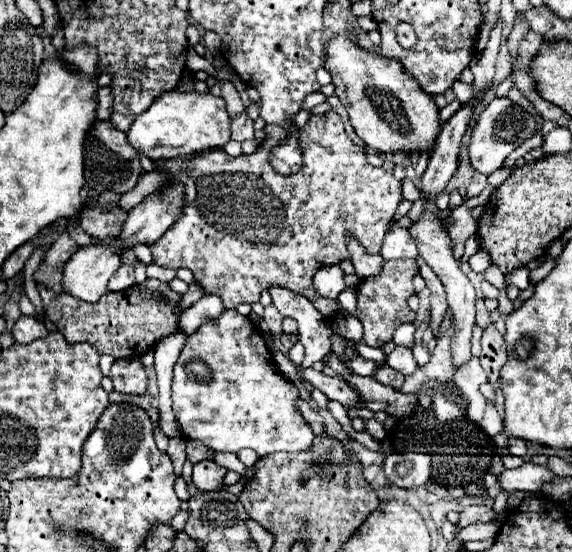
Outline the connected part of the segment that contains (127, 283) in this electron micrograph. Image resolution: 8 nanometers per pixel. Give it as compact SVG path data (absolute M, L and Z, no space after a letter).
M122 264L122 266L118 268L118 272L112 276L112 280L110 280L110 284L108 284L108 290L110 290L110 292L124 292L124 290L132 288L134 284L136 284L136 282L134 282L134 270L132 270L130 266Z

